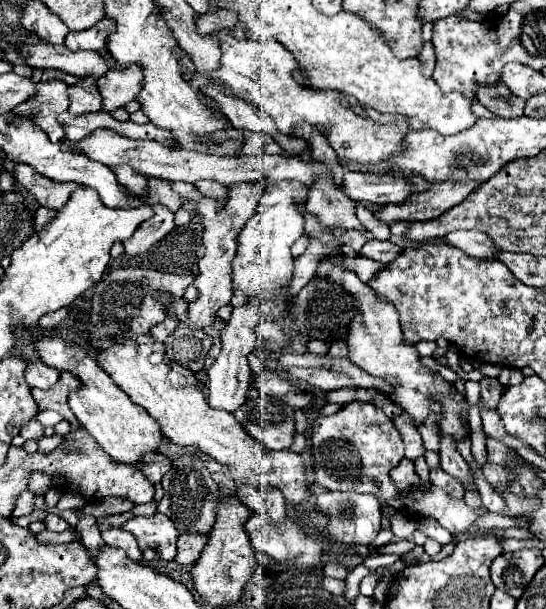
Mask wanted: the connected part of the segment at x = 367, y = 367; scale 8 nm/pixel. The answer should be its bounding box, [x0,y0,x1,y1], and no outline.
[317,248,469,440]

